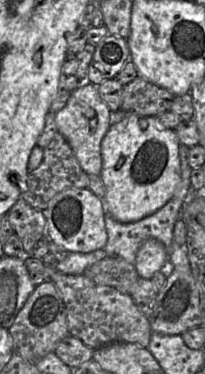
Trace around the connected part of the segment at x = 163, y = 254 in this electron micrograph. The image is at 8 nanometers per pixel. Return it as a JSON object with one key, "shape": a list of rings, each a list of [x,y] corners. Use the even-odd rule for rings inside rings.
{"shape":[[[155,238],[145,240],[137,252],[135,261],[139,277],[151,279],[166,266],[170,266],[170,263],[164,244]]]}

